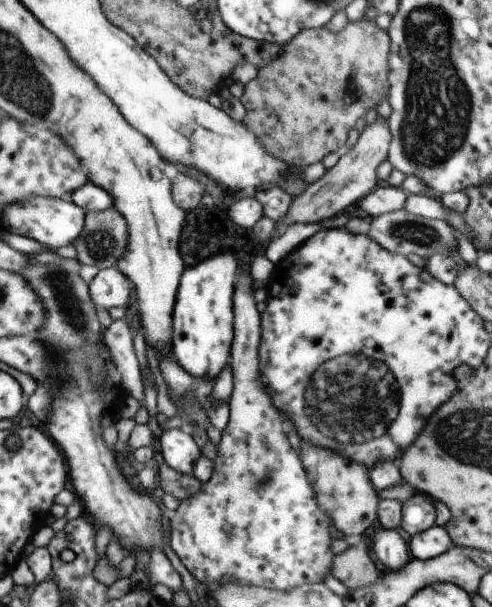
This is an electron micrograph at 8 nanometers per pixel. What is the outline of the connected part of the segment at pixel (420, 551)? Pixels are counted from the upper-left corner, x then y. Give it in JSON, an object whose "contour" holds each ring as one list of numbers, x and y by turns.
{"contour":[[431,526,429,529,410,536,408,545,409,556,416,560,428,560,452,547,452,541,448,538,444,527]]}

